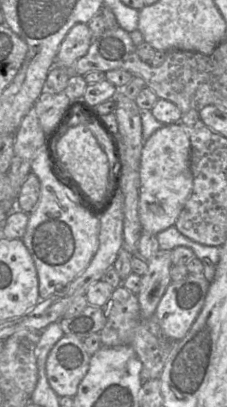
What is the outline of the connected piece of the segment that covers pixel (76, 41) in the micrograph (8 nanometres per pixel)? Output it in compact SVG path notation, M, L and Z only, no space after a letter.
M88 24L74 25L60 44L54 66L69 68L86 55L93 41Z

